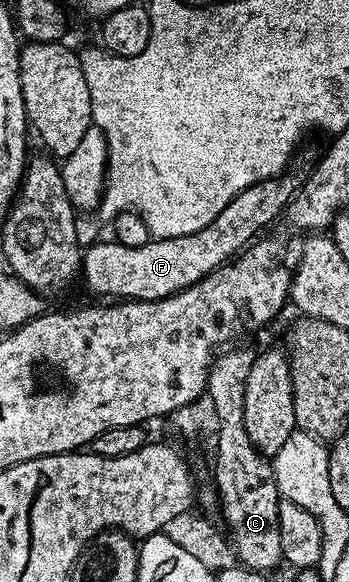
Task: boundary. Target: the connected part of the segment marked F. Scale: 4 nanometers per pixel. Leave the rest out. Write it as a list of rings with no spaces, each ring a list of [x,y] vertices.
[[[282,176],[272,177],[245,188],[231,203],[223,207],[223,211],[207,227],[191,235],[175,236],[167,240],[154,238],[141,242],[140,245],[125,245],[110,239],[90,248],[88,246],[82,254],[81,279],[84,279],[89,290],[99,295],[111,295],[113,297],[110,298],[113,299],[134,301],[158,301],[159,298],[170,297],[179,290],[193,286],[219,266],[232,260],[260,234],[259,231],[271,224],[280,214],[284,214],[290,203],[291,194],[283,182]]]

